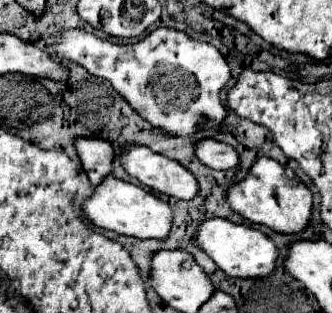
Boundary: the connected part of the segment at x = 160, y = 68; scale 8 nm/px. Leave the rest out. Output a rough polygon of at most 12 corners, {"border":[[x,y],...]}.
{"border":[[183,31],[55,45],[151,127],[191,137],[227,117],[225,57]]}

